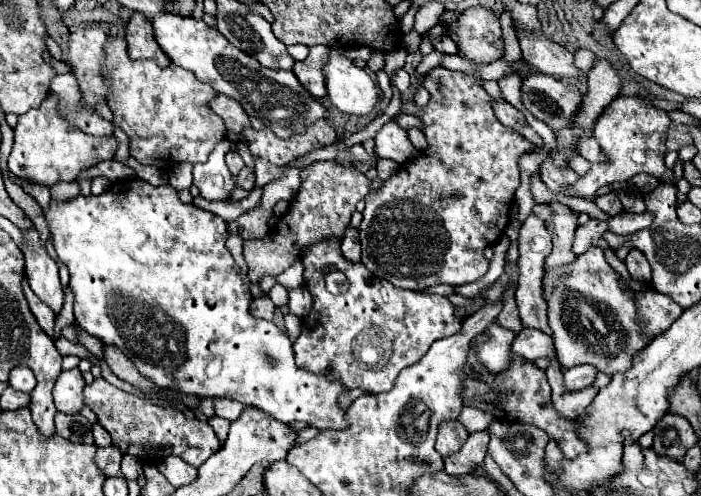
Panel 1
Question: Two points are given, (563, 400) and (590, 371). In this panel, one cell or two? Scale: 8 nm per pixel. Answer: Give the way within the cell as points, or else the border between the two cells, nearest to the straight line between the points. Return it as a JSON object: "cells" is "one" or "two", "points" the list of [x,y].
{"cells":"two","points":[[564,370],[563,383],[569,391],[580,391],[592,385]]}

